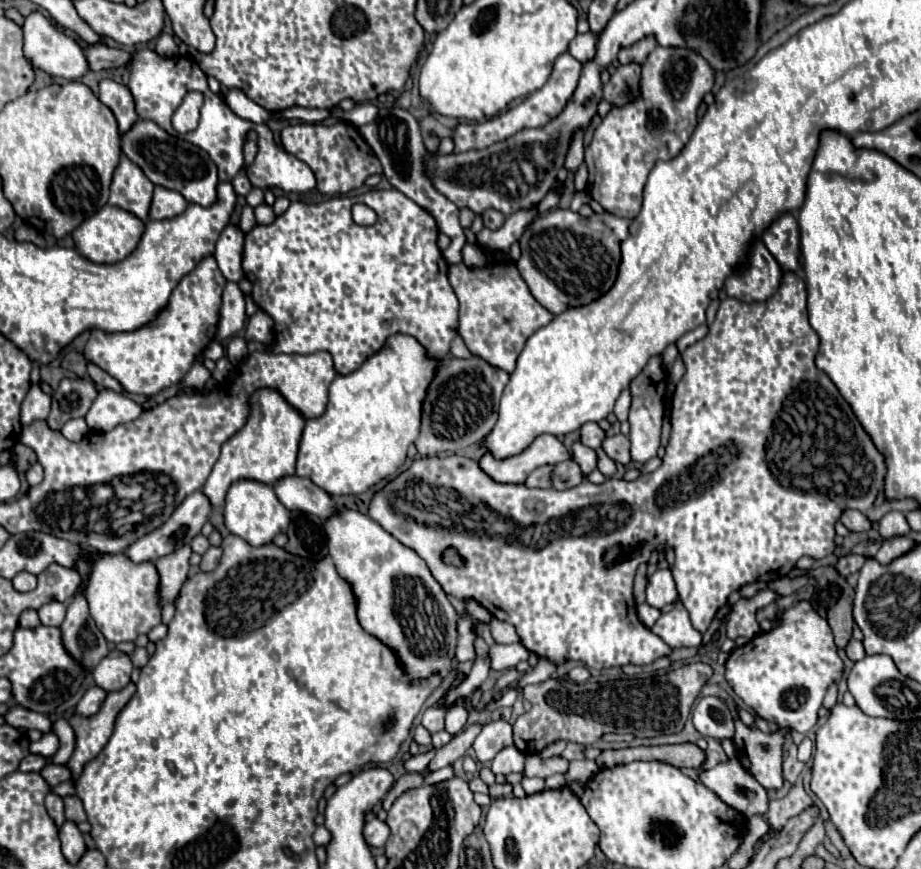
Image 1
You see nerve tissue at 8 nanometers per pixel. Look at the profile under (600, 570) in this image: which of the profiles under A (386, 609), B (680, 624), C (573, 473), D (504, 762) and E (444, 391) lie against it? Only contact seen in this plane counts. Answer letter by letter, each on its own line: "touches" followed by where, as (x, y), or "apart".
A: touches (412, 550)
B: touches (689, 615)
C: touches (568, 488)
D: apart
E: touches (428, 456)

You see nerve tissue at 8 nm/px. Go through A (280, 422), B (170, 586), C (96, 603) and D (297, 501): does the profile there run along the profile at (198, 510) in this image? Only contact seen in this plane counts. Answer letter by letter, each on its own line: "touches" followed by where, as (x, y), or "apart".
A: touches (206, 498)
B: touches (171, 553)
C: touches (135, 562)
D: apart

